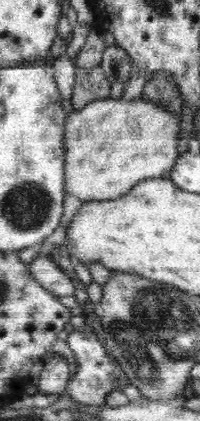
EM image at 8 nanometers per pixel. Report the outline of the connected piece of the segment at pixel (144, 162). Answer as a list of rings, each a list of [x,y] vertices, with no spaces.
[[[97,99],[83,109],[68,115],[65,122],[64,184],[67,193],[85,199],[114,200],[129,193],[140,181],[169,177],[179,155],[180,117],[167,109],[158,108],[145,99]]]

